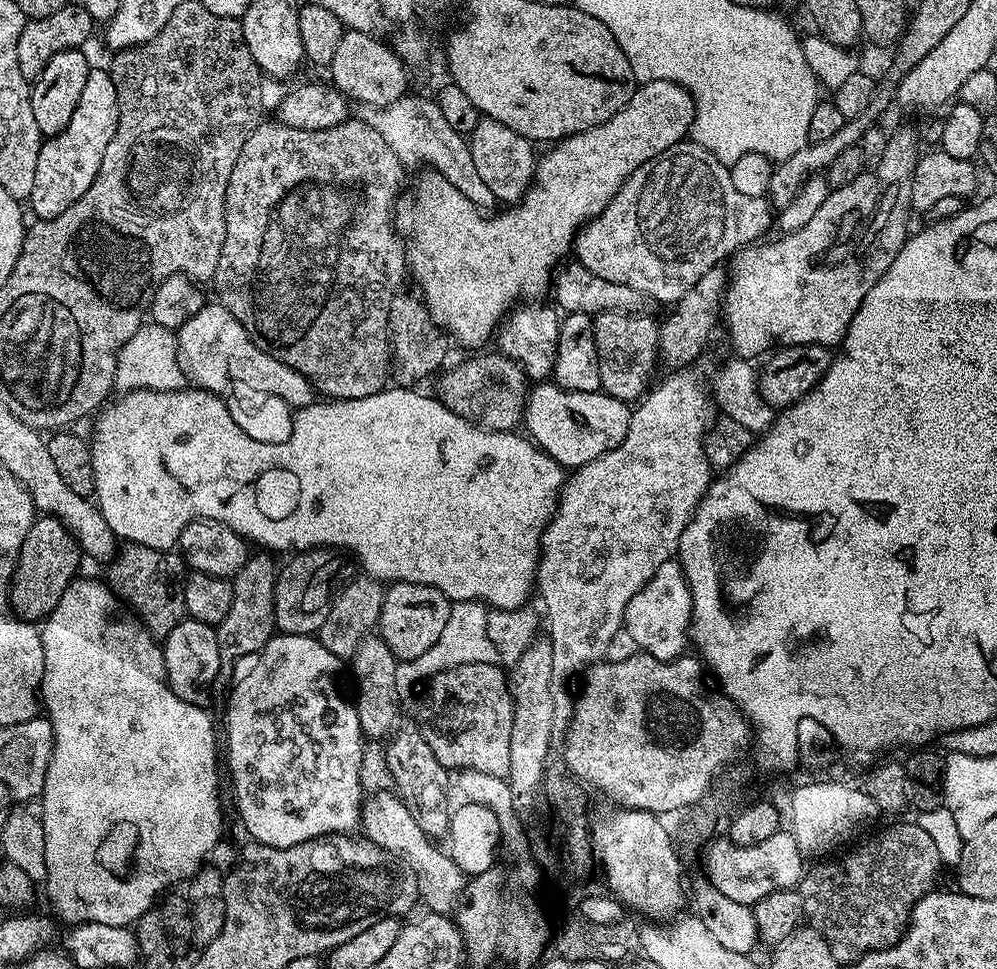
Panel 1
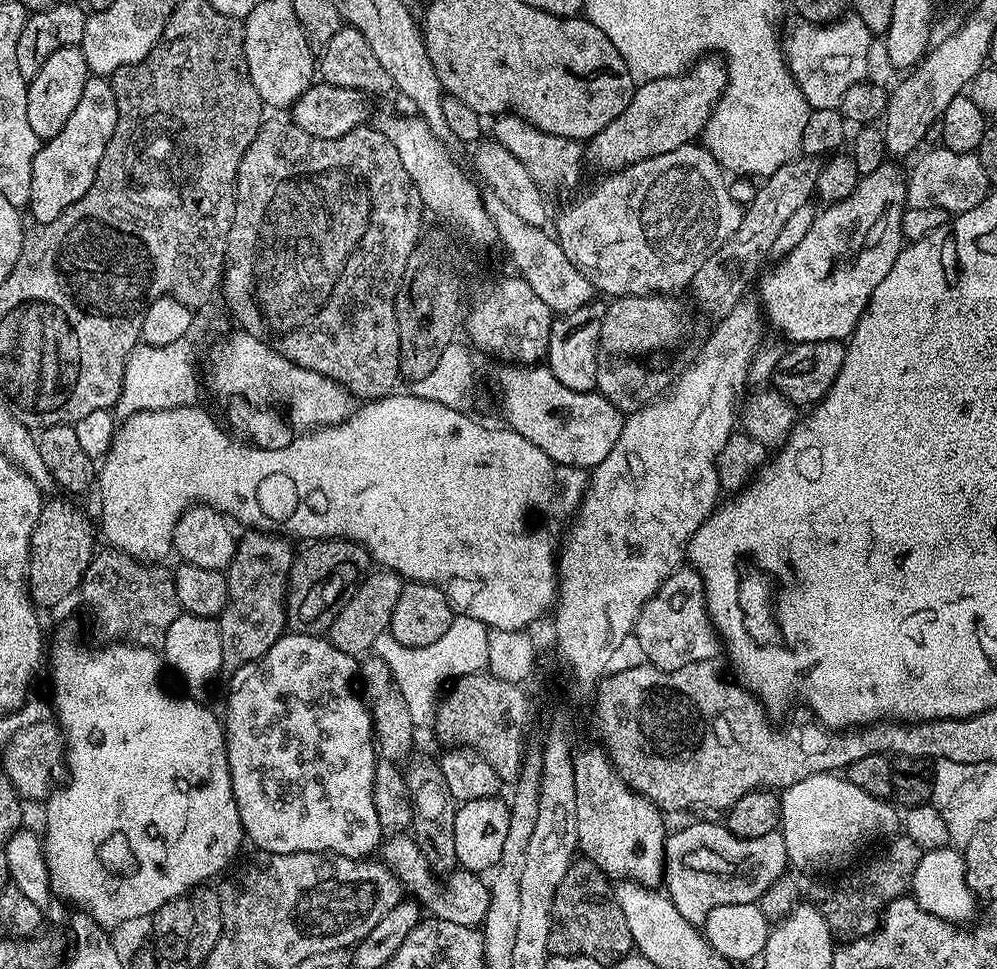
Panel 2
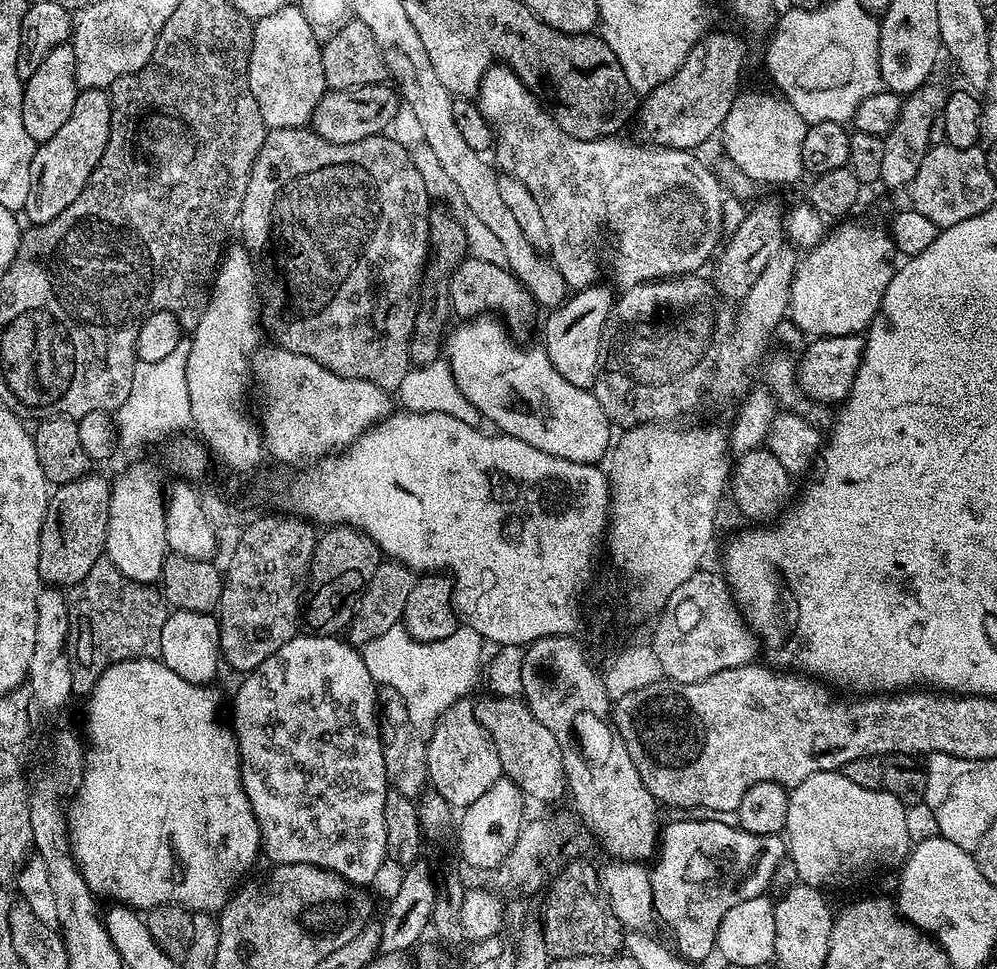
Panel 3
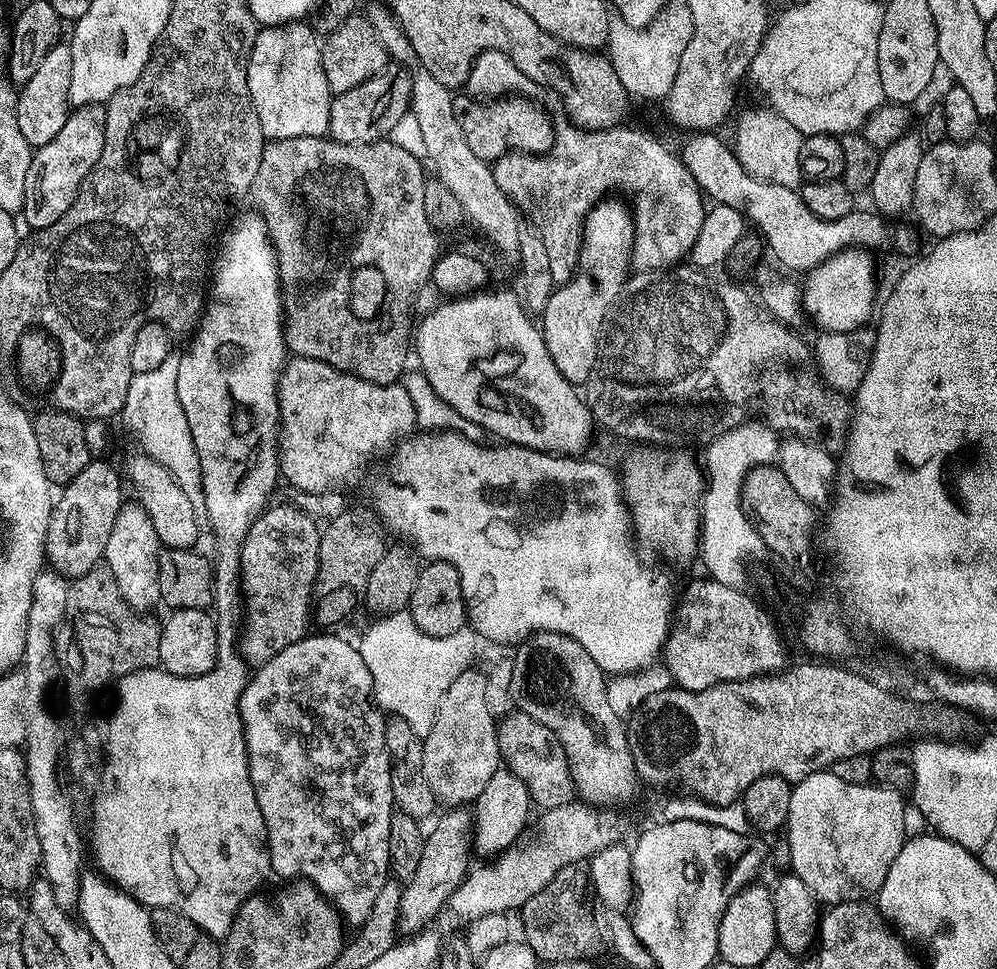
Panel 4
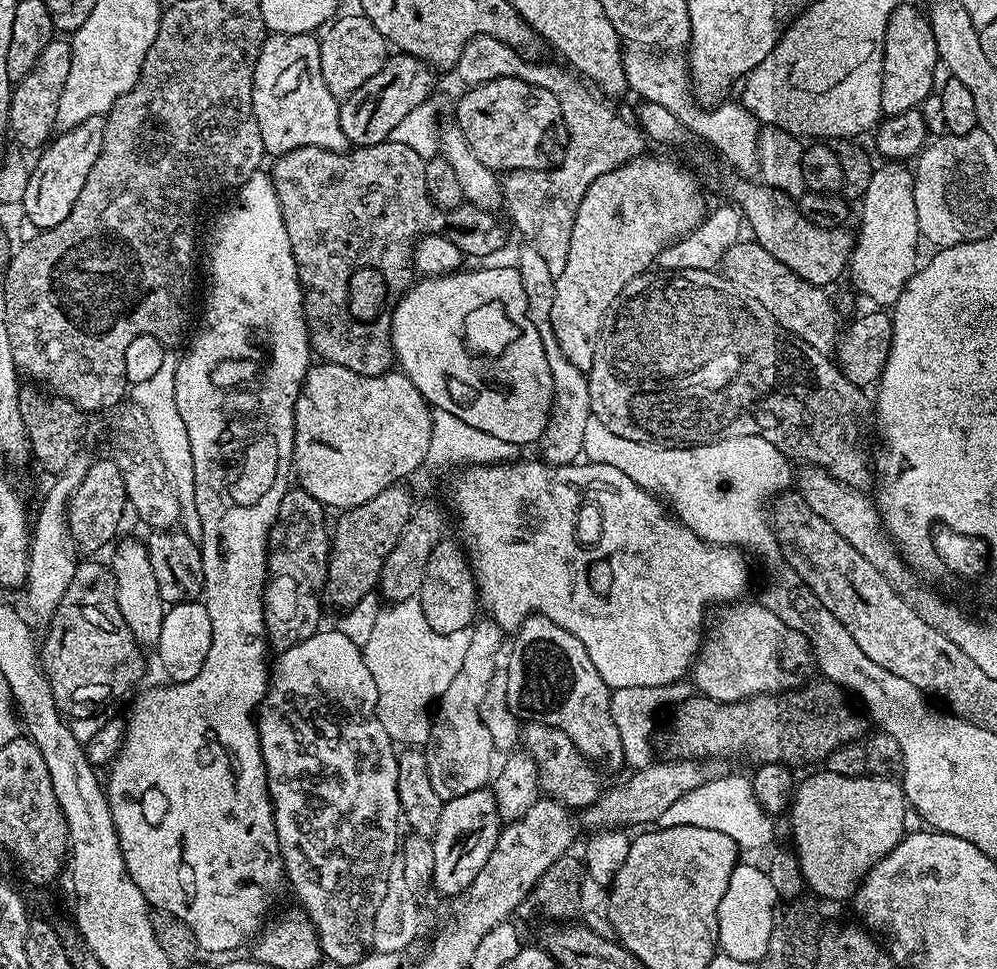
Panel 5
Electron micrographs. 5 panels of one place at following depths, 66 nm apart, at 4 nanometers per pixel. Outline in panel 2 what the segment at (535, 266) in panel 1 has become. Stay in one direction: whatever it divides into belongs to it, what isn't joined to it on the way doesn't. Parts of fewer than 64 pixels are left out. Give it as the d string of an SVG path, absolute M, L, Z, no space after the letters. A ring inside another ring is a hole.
M705 54L678 76L657 80L645 80L637 87L630 106L592 137L586 152L605 173L611 174L631 164L654 158L658 154L670 154L678 146L693 143L703 133L710 114L728 85L728 65L719 55Z

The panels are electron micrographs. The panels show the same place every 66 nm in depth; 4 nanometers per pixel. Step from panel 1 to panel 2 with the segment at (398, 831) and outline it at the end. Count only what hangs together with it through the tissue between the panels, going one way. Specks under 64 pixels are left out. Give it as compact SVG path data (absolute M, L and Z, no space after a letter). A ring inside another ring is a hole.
M392 834L383 841L382 853L384 852L383 863L393 868L395 879L399 880L405 889L408 888L417 901L423 902L433 917L445 920L446 922L458 922L469 926L476 926L483 921L490 906L490 894L486 886L480 881L480 876L474 872L453 870L441 879L430 867L428 859L422 854L415 839L408 834Z

